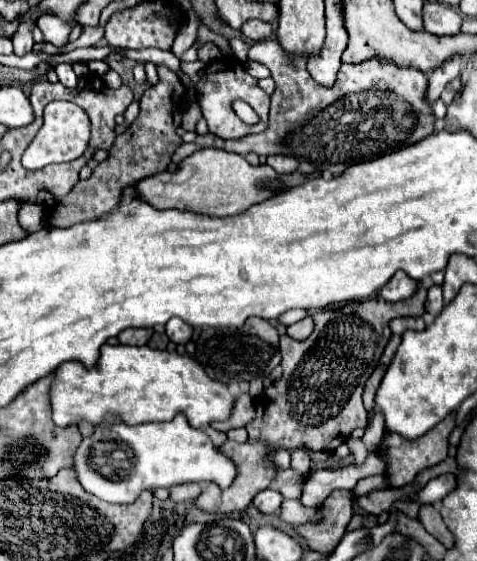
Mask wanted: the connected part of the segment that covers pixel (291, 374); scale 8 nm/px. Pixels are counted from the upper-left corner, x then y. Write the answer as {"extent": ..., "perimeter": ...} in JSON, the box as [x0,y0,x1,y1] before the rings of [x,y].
{"extent":[196,283,428,515],"perimeter":[[[420,283],[414,297],[396,303],[384,303],[382,297],[372,297],[362,303],[346,303],[342,307],[330,307],[316,311],[314,331],[306,341],[294,341],[288,335],[280,337],[282,349],[282,379],[272,383],[256,397],[256,417],[246,425],[248,441],[226,441],[220,451],[236,463],[238,477],[230,487],[222,489],[208,483],[198,497],[196,507],[206,513],[230,515],[244,511],[256,493],[266,489],[274,479],[276,467],[266,461],[264,455],[274,449],[294,449],[308,445],[314,451],[334,451],[342,445],[350,433],[360,427],[366,429],[366,409],[362,405],[364,383],[376,369],[382,351],[392,337],[388,321],[394,317],[422,317],[428,289]]]}

